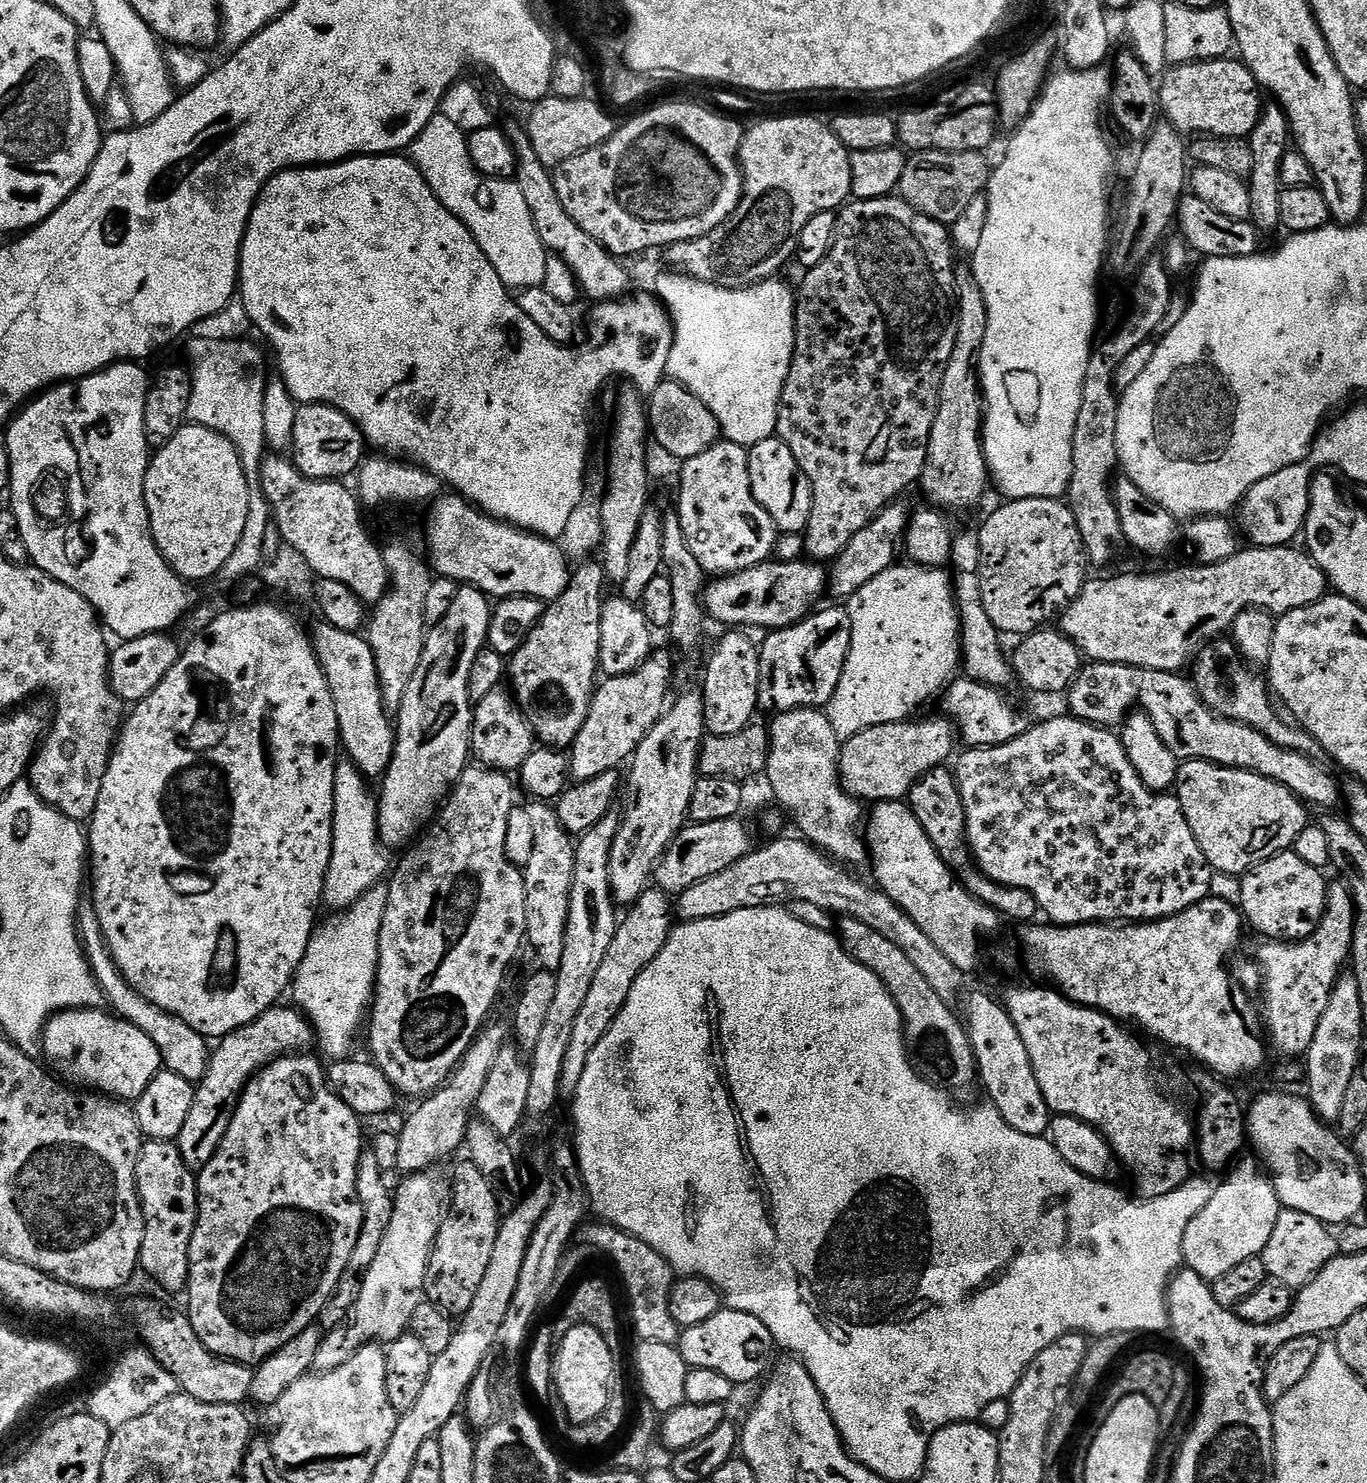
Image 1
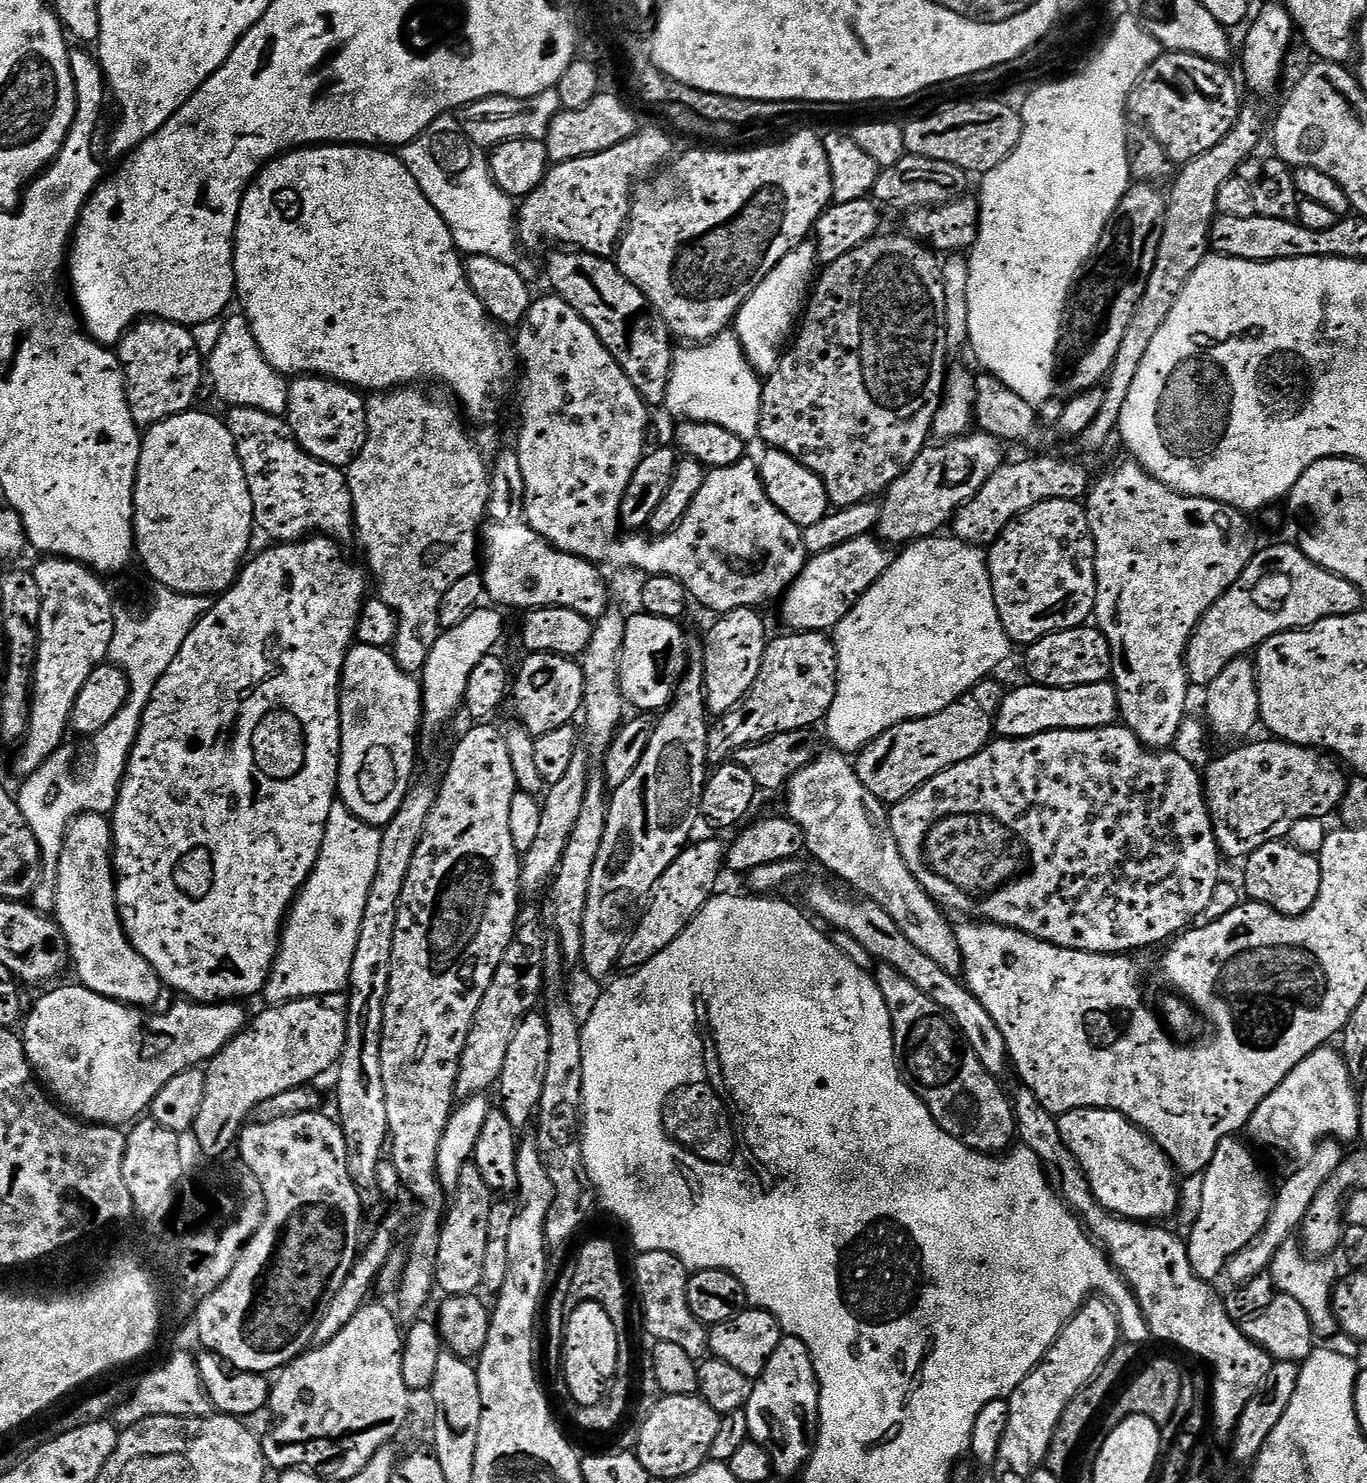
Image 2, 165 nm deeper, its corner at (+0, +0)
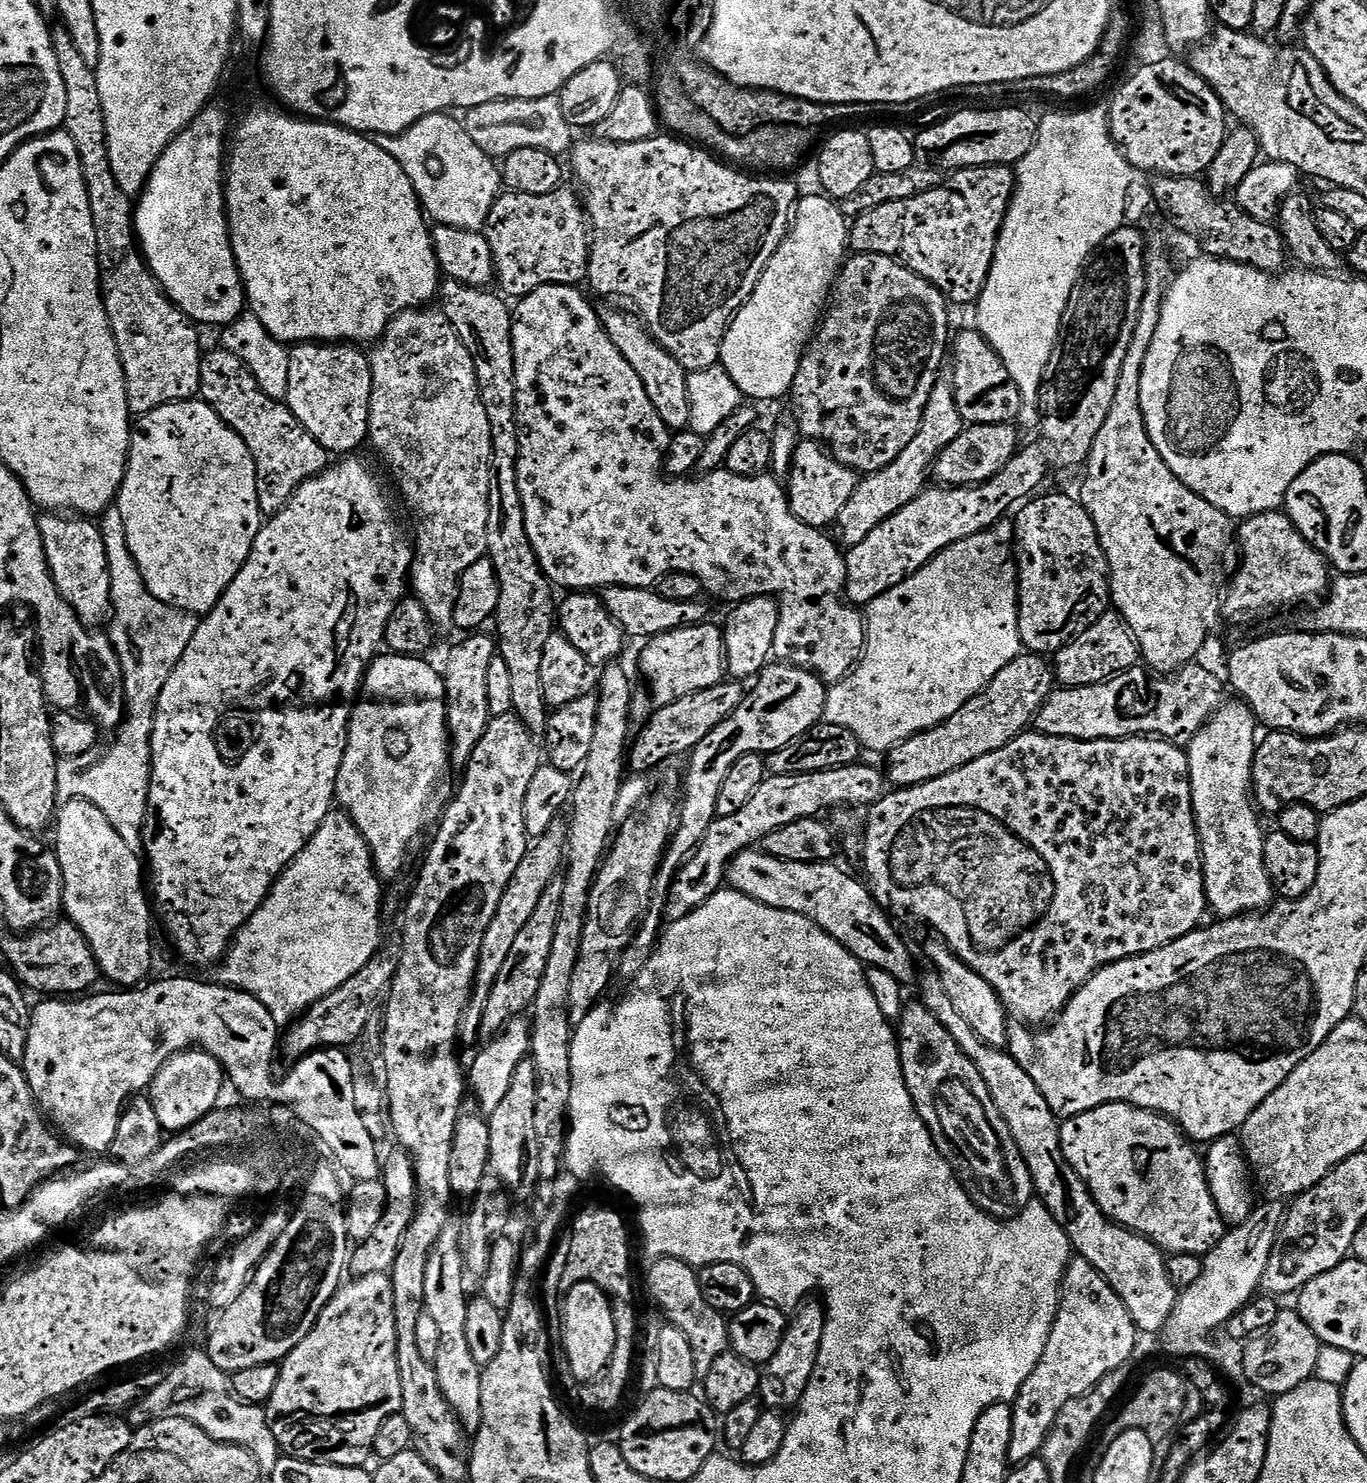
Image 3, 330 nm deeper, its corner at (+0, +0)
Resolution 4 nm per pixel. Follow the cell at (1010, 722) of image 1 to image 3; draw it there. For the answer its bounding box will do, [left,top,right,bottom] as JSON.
[1035,662,1225,742]

